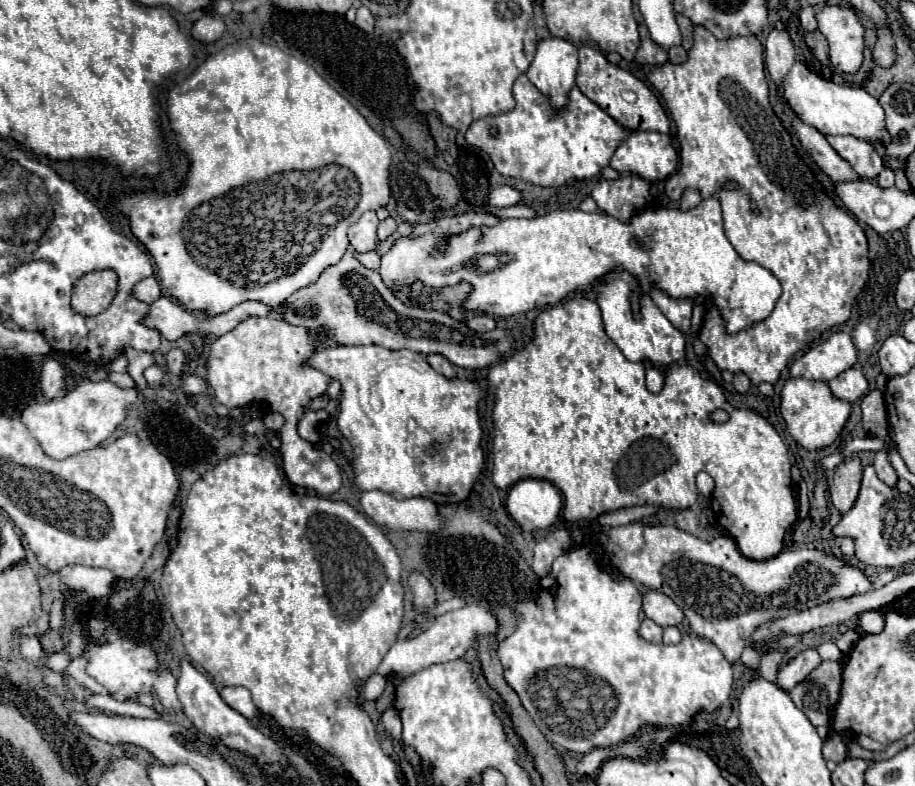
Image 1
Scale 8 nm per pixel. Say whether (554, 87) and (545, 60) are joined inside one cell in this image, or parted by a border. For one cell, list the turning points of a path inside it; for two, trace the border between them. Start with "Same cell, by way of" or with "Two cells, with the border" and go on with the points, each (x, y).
Same cell, by way of (553, 74)

